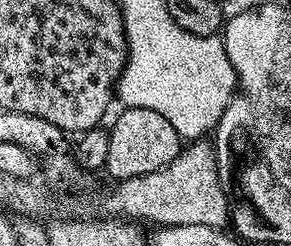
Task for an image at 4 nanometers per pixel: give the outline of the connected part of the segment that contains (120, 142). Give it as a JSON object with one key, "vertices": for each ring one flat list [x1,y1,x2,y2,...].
{"vertices":[[124,108,121,116,107,129,108,149,104,168,119,182,126,178,138,178,138,174,154,174,154,170,162,170,162,166,170,166,174,158,178,158,182,147,182,138,162,114,154,110,141,108]]}

